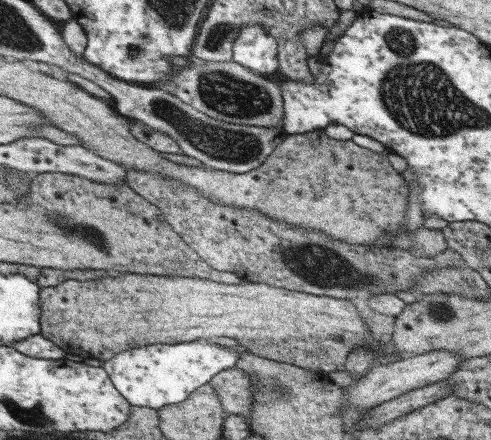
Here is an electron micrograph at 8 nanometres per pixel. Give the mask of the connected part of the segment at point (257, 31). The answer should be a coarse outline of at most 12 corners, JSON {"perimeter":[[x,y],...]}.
{"perimeter":[[258,24],[238,28],[232,62],[276,72],[276,40]]}

